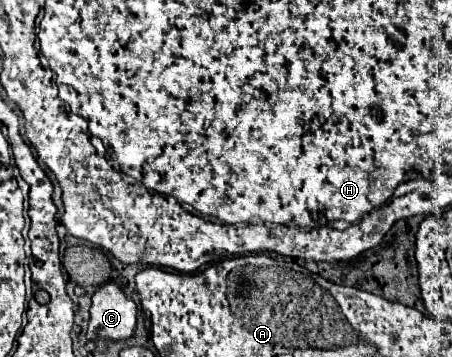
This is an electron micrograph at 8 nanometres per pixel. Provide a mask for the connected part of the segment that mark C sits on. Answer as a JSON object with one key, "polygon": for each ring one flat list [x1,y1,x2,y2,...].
{"polygon":[[104,283,92,297,88,339,128,341,136,327,136,303,116,283]]}

